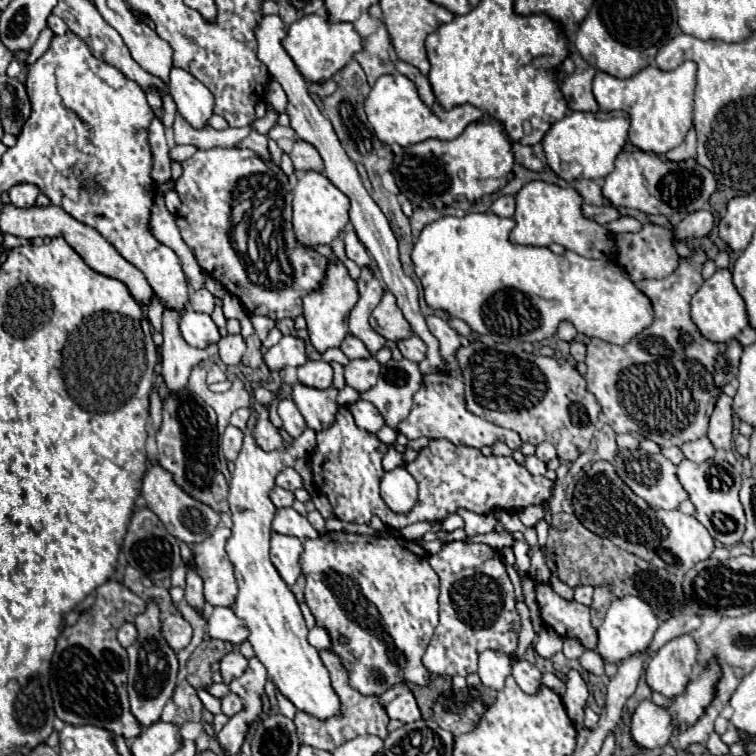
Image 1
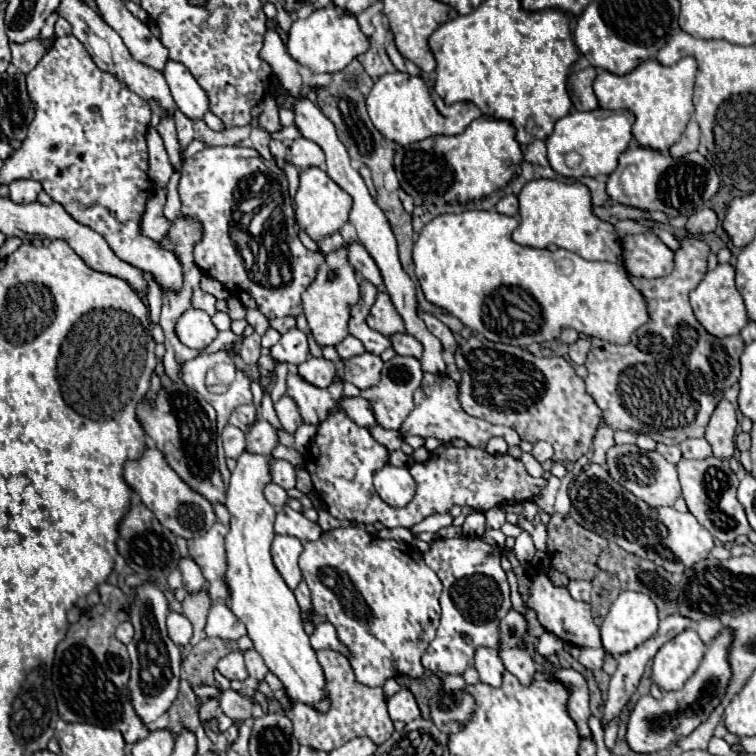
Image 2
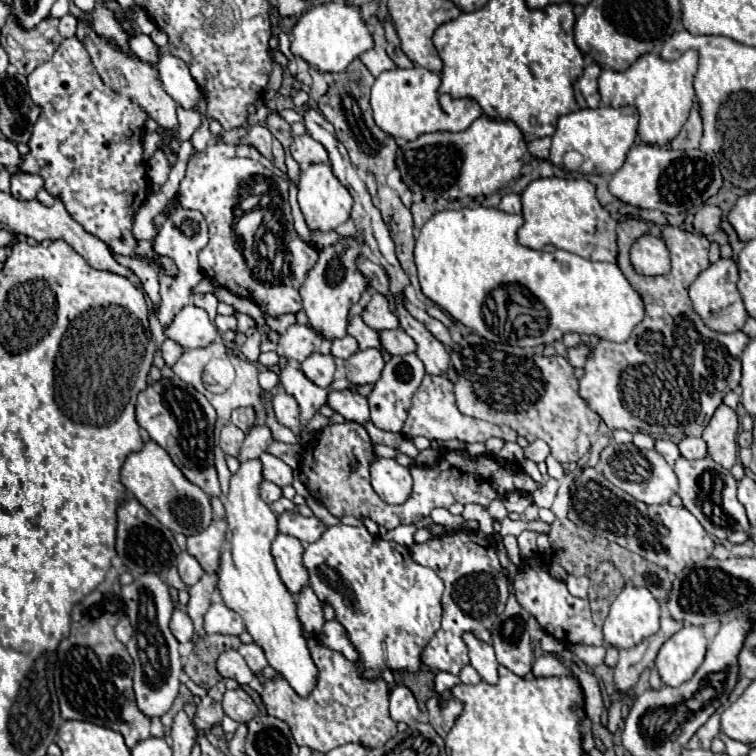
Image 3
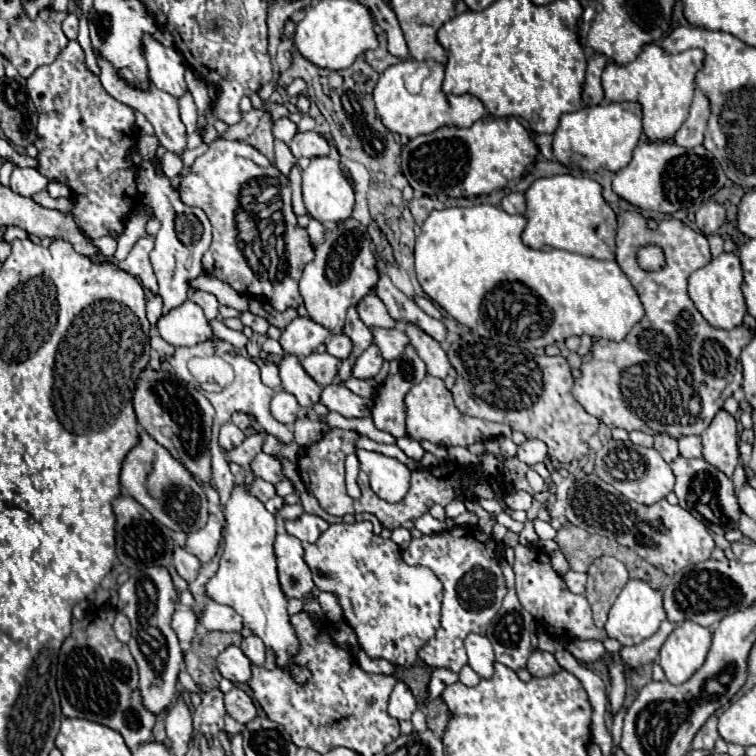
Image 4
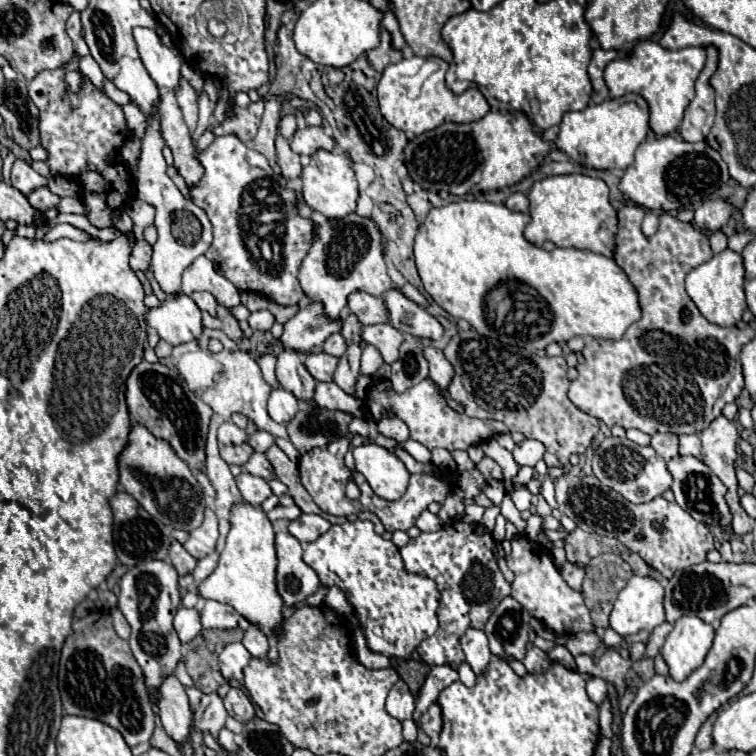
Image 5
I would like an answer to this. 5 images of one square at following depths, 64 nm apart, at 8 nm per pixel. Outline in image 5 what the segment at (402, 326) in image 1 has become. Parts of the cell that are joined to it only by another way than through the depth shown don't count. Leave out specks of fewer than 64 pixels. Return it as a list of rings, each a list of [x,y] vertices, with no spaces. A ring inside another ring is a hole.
[[[354,292],[348,298],[348,308],[358,316],[362,324],[388,324],[388,312],[380,298],[366,294],[366,292]]]

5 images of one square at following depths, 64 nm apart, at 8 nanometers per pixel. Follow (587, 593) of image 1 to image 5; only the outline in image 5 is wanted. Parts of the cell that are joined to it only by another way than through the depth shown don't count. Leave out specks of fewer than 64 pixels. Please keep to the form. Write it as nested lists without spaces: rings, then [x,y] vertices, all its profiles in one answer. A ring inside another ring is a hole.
[[[566,562],[566,566],[560,570],[560,574],[568,582],[570,588],[574,588],[574,590],[580,590],[582,588],[582,580],[584,580],[584,570],[582,568]]]

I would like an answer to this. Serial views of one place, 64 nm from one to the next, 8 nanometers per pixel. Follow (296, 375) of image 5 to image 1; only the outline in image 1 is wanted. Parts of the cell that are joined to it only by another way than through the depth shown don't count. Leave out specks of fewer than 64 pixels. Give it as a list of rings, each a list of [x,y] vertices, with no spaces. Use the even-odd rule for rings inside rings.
[[[294,384],[292,398],[302,412],[308,428],[312,428],[314,432],[322,432],[324,428],[328,428],[328,424],[332,424],[332,420],[336,420],[338,390],[332,386],[326,390],[318,390]]]

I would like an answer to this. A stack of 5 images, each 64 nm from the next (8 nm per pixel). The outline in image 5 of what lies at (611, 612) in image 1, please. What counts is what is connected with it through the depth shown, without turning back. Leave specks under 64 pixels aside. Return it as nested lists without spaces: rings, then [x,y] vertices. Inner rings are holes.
[[[632,576],[614,602],[614,608],[610,614],[610,628],[614,632],[618,632],[626,640],[626,644],[646,642],[648,636],[652,634],[652,630],[664,622],[662,598],[664,598],[664,588],[658,584],[658,580],[648,578],[648,576],[646,578]],[[628,636],[632,636],[632,638],[628,638]]]

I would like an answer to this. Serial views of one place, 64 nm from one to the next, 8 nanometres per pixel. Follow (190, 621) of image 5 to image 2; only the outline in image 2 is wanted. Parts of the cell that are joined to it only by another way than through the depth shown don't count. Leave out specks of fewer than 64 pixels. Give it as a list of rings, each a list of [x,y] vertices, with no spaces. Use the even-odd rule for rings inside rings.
[[[170,612],[168,614],[168,620],[166,620],[166,626],[168,626],[168,636],[170,640],[180,648],[180,646],[186,646],[192,638],[192,624],[190,620],[184,616],[184,614],[178,614],[178,612]]]

